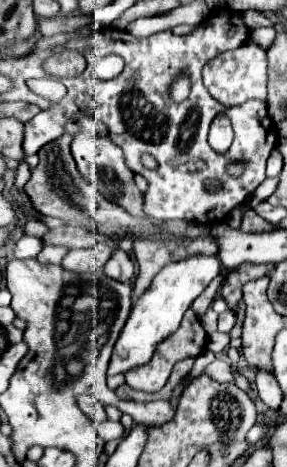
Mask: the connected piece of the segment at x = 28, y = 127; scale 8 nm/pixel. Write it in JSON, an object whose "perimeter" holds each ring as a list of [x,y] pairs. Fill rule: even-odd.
{"perimeter":[[[53,103],[49,109],[39,111],[31,121],[25,123],[25,137],[23,137],[23,153],[33,155],[45,143],[63,135],[65,113],[63,107]]]}

